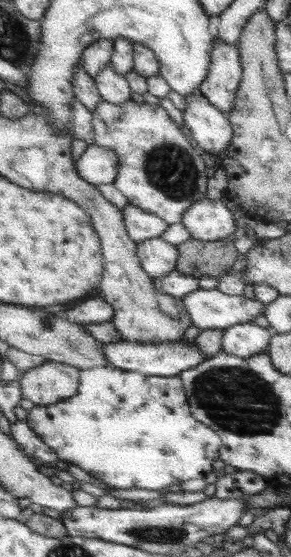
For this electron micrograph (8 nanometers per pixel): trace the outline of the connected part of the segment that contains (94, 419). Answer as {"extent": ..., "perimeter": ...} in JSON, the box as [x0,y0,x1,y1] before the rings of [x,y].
{"extent":[26,365,222,491],"perimeter":[[[110,365],[82,369],[78,395],[62,403],[34,405],[26,421],[38,433],[38,439],[60,455],[60,461],[80,467],[110,489],[164,491],[170,485],[182,485],[190,479],[206,479],[214,469],[214,461],[222,459],[222,437],[194,417],[182,377],[142,375]]]}

